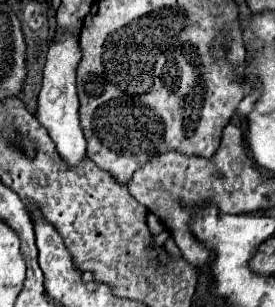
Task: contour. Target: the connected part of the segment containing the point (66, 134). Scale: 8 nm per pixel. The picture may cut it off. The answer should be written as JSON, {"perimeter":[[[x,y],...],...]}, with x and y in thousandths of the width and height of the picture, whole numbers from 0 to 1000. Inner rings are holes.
{"perimeter":[[[218,107],[196,127],[175,166],[153,296],[138,309],[138,355],[131,355],[131,388],[175,420],[175,440],[189,446],[218,511],[233,511],[247,537],[284,537],[313,511],[313,453],[284,388],[291,336],[276,309],[276,212],[291,199],[291,160],[276,147],[284,147],[284,114]]]}

